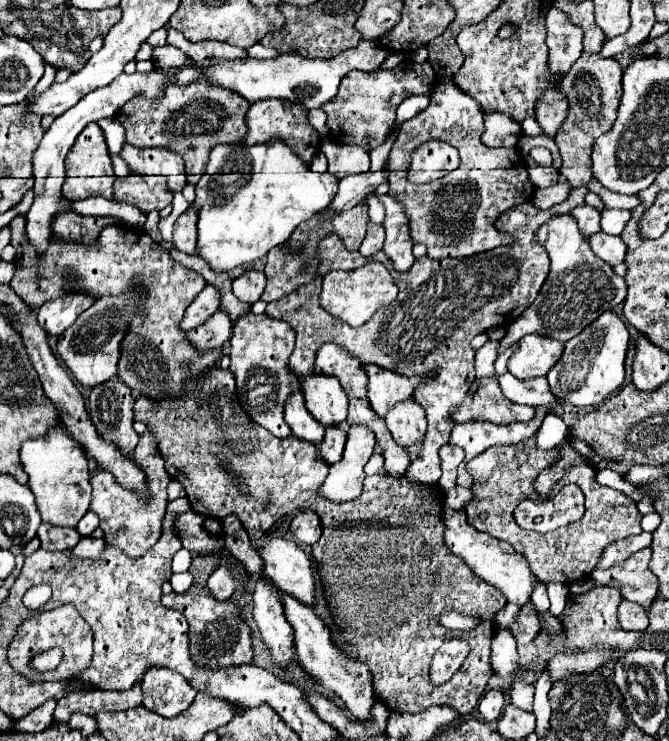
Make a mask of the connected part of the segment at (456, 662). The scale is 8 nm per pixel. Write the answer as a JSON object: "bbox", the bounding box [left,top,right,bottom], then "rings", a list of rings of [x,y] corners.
{"bbox":[431,640,469,684],"rings":[[[449,640],[445,642],[431,664],[431,682],[441,684],[447,682],[463,664],[469,654],[469,646],[463,640]]]}

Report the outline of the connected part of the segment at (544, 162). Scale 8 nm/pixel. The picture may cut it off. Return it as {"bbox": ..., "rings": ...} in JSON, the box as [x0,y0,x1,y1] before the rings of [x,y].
{"bbox":[531,148,553,166],"rings":[[[533,148],[531,150],[531,158],[539,166],[553,166],[553,158],[551,158],[551,150],[549,148]]]}

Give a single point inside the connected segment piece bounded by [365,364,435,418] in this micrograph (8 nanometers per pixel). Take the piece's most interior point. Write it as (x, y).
(386, 388)

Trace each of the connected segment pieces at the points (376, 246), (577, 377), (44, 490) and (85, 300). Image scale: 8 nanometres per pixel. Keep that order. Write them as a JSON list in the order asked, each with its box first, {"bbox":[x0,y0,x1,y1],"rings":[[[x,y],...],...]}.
[{"bbox":[359,222,385,258],"rings":[[[368,222],[367,236],[359,248],[359,254],[365,256],[365,258],[371,258],[373,254],[377,254],[383,246],[383,240],[385,240],[385,230],[383,226],[375,226]]]},{"bbox":[547,310,629,406],"rings":[[[615,310],[603,312],[595,322],[591,322],[581,334],[569,340],[563,348],[561,358],[547,374],[551,392],[559,396],[561,402],[575,406],[597,406],[613,392],[623,386],[625,380],[625,356],[629,350],[629,330],[623,318]]]},{"bbox":[21,426,91,526],"rings":[[[55,426],[47,436],[27,440],[21,448],[21,460],[25,472],[29,474],[29,486],[35,494],[37,510],[41,512],[43,522],[53,526],[77,526],[91,502],[91,474],[83,448],[67,436],[63,426]]]},{"bbox":[37,296,95,336],"rings":[[[63,296],[43,304],[37,312],[37,320],[49,336],[65,332],[81,312],[85,312],[95,300],[91,296]]]}]

